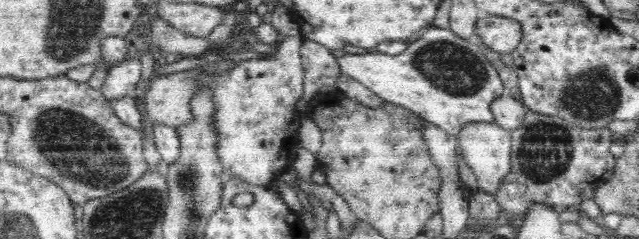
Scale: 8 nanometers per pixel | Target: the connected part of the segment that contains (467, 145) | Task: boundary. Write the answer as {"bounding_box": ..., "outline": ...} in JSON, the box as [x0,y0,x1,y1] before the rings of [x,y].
{"bounding_box":[457,121,511,194],"outline":[[[495,121],[465,124],[457,134],[460,155],[470,166],[478,182],[478,190],[494,194],[500,181],[511,169],[511,134]]]}

